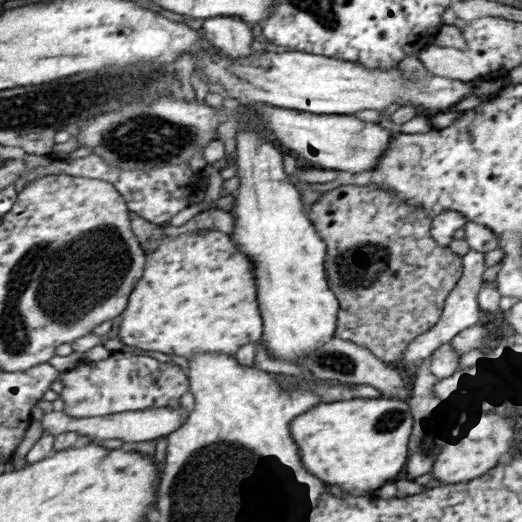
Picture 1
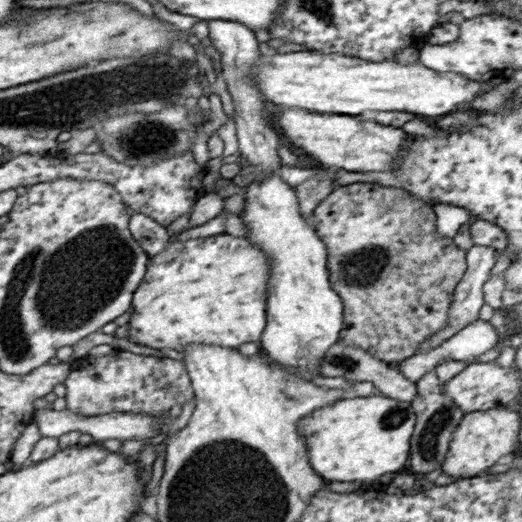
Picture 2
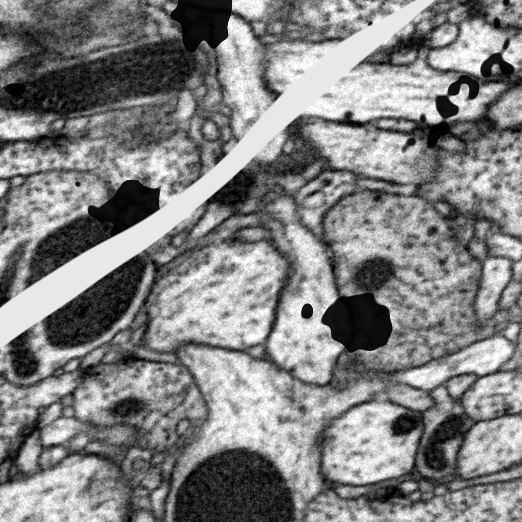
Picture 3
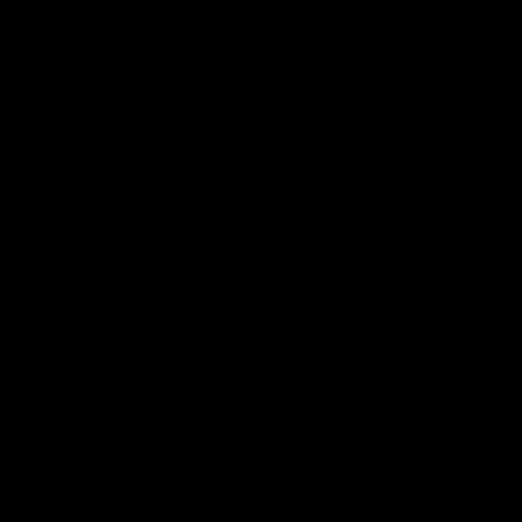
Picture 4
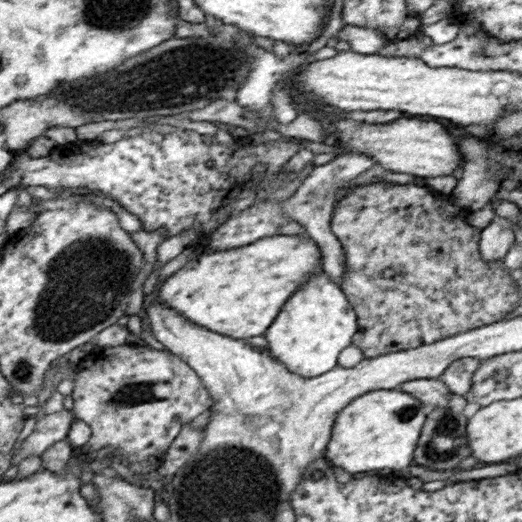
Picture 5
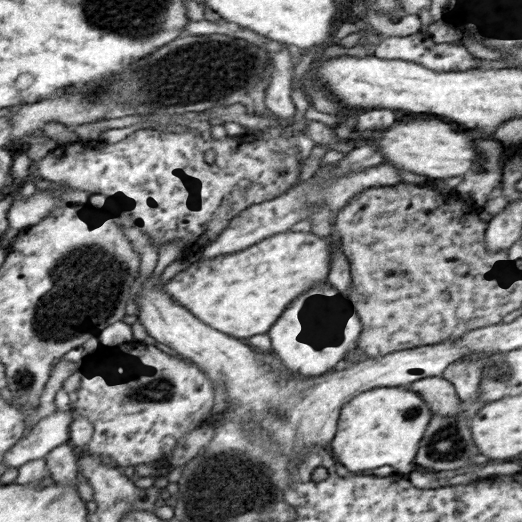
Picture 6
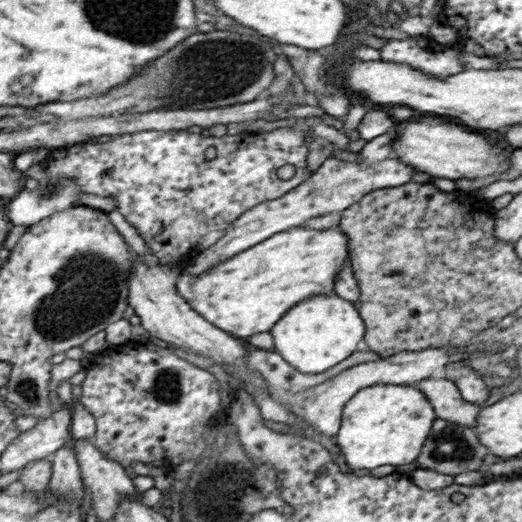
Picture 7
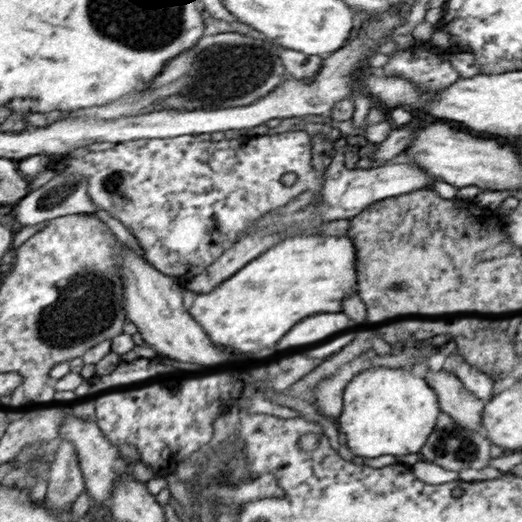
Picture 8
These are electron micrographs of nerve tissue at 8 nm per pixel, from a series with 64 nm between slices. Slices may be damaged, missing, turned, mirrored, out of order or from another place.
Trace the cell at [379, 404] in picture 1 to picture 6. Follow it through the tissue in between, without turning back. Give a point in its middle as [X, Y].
[384, 428]

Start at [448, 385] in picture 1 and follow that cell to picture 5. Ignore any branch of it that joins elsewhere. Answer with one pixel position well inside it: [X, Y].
[509, 376]

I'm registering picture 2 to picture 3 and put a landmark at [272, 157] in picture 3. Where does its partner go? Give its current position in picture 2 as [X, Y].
[267, 150]

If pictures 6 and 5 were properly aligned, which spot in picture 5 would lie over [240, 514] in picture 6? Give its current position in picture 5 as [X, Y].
[240, 514]

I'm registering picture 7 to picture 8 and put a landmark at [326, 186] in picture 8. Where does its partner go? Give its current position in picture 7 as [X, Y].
[325, 178]

